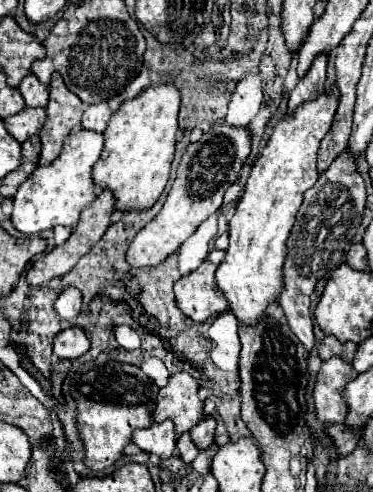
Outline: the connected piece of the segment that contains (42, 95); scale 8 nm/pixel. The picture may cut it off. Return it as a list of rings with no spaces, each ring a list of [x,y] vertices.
[[[32,73],[28,77],[24,77],[18,91],[24,97],[26,107],[46,107],[46,103],[48,103],[48,87],[42,85]]]

